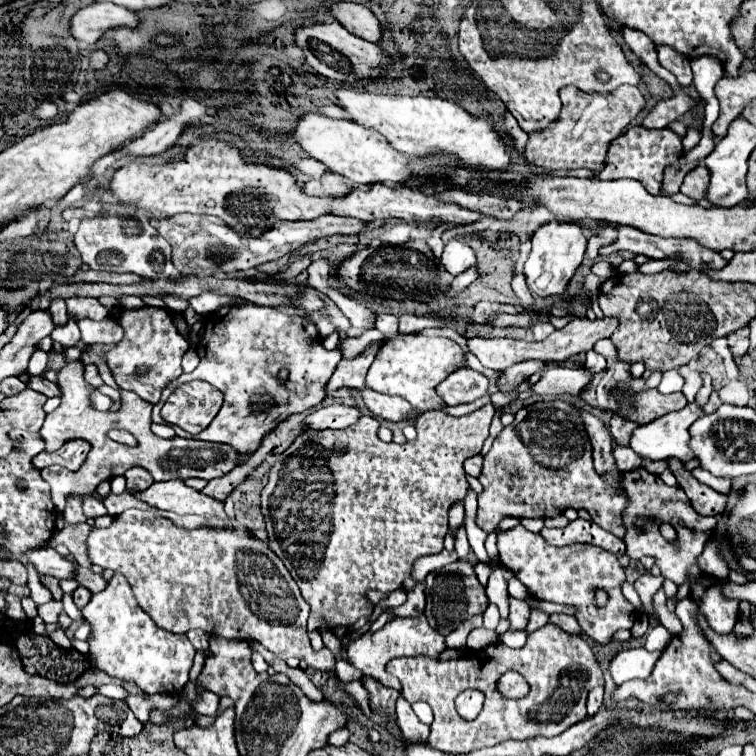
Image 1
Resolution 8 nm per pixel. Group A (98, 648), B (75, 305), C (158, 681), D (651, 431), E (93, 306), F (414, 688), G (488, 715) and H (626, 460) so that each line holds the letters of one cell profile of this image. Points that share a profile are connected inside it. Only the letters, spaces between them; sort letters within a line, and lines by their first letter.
A C
B E
D
F G
H

